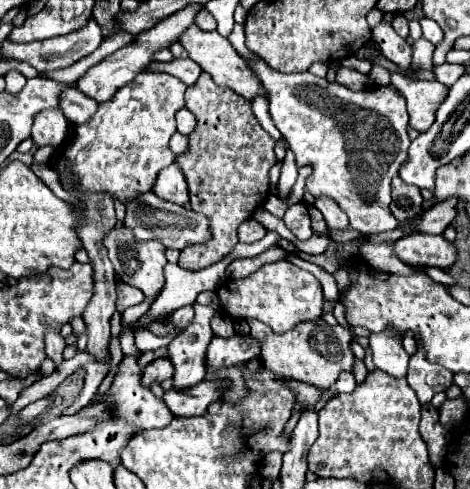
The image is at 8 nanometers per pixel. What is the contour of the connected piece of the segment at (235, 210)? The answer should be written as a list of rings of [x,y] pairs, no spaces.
[[[202,72],[198,82],[186,90],[186,108],[198,118],[196,130],[188,136],[190,150],[176,158],[190,186],[190,206],[210,218],[212,240],[204,246],[190,246],[180,252],[178,266],[184,270],[202,270],[222,260],[238,242],[236,228],[252,218],[270,194],[268,172],[276,164],[276,140],[258,124],[250,100],[244,100],[230,88],[220,88]]]

